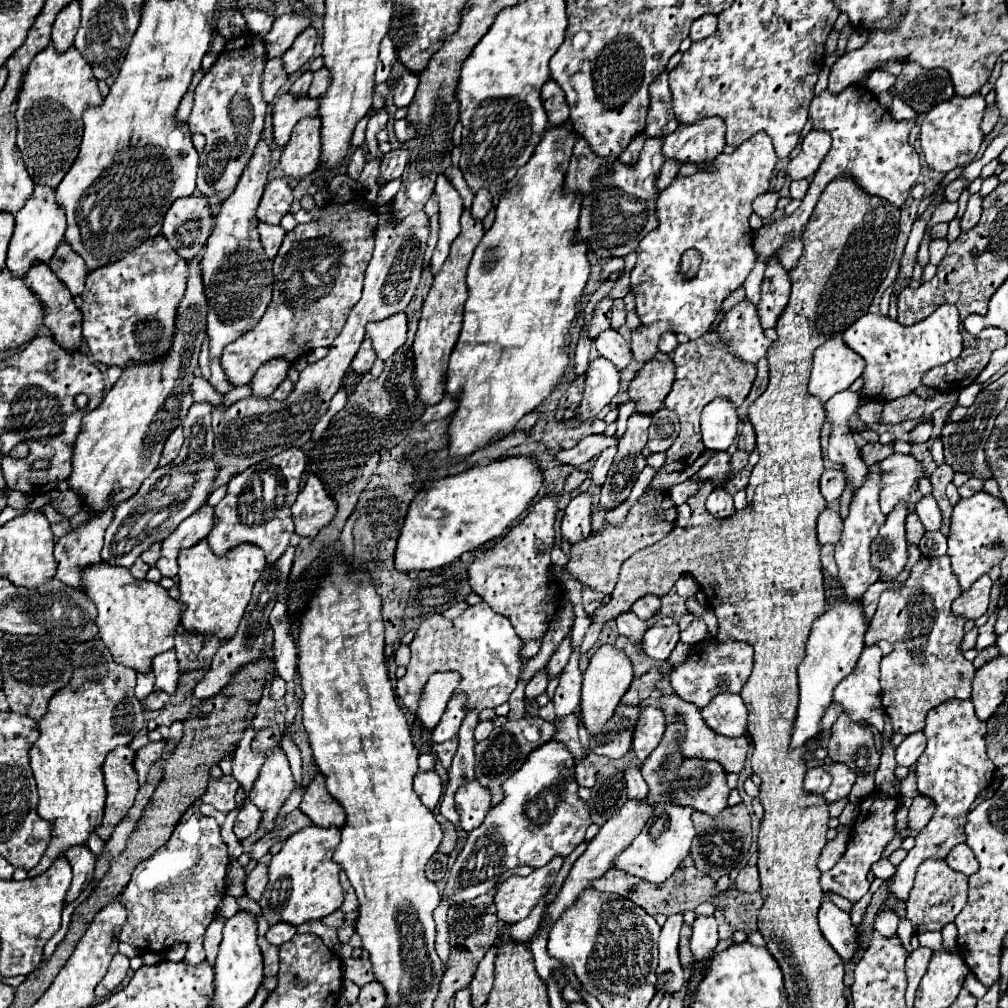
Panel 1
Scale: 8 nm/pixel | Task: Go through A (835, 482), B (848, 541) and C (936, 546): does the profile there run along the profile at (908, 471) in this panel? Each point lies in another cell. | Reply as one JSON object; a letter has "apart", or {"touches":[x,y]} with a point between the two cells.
{"A":"apart","B":{"touches":[880,489]},"C":"apart"}

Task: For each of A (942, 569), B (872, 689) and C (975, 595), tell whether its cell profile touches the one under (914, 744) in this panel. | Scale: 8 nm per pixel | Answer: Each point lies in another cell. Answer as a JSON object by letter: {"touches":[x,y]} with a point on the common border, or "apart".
{"A":{"touches":[913,732]},"B":"apart","C":"apart"}

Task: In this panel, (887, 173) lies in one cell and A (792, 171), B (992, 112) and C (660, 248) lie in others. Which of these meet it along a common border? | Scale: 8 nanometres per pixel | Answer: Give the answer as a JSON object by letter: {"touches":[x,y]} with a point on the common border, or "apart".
{"A":{"touches":[828,149]},"B":"apart","C":{"touches":[753,246]}}

